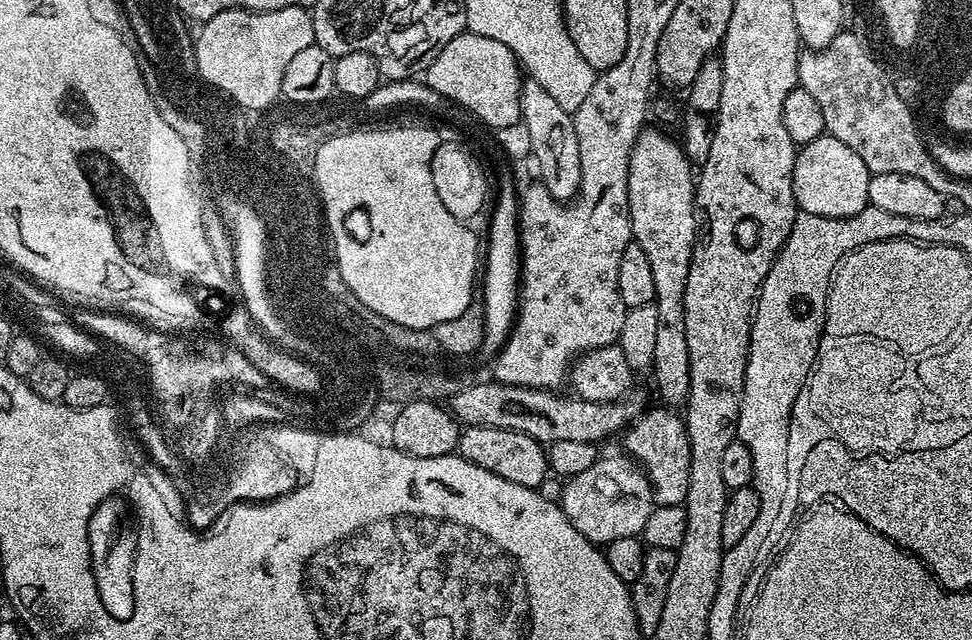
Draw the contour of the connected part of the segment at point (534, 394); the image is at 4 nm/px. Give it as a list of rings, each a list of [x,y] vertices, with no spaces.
[[[481,382],[476,385],[466,385],[457,387],[451,394],[452,404],[450,411],[461,425],[473,428],[479,424],[490,426],[491,428],[509,428],[515,432],[526,434],[534,438],[542,445],[550,445],[559,440],[566,442],[590,442],[599,445],[600,440],[607,436],[623,433],[633,420],[638,416],[638,409],[632,404],[627,404],[627,399],[610,401],[603,404],[598,401],[586,401],[581,396],[568,394],[559,396],[561,393],[547,388],[527,388],[526,386],[514,386],[513,384],[502,384],[499,382]]]

